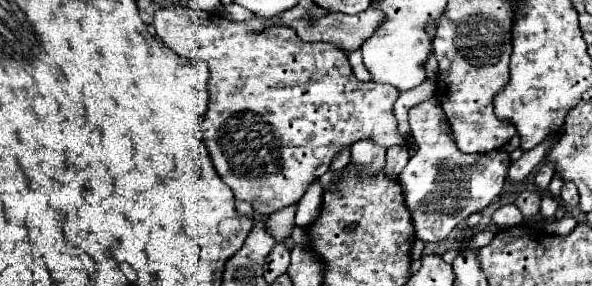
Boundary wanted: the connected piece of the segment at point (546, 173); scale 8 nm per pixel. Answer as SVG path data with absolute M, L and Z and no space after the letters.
M549 162L548 164L544 164L540 167L535 176L535 184L540 191L548 187L554 174L555 164Z

